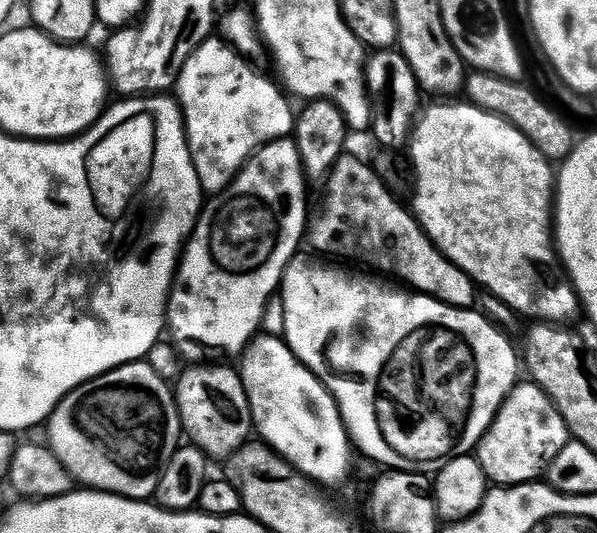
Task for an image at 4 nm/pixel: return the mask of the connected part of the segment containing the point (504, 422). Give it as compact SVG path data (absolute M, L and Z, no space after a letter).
M534 382L517 383L504 400L488 432L480 440L474 455L489 481L496 486L536 482L547 473L548 466L570 443L570 433L552 399Z

